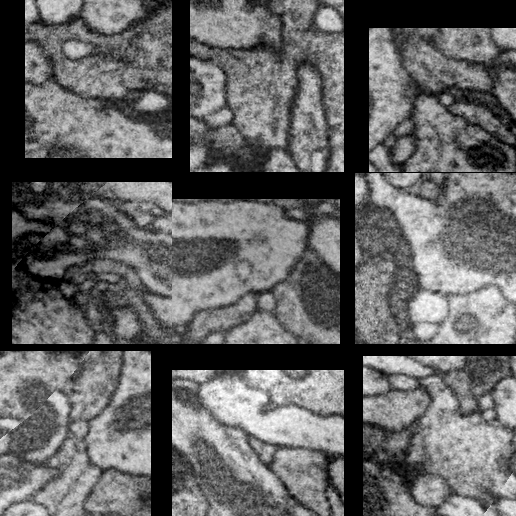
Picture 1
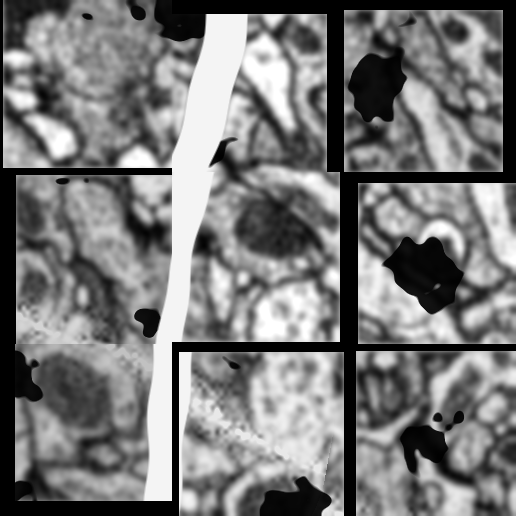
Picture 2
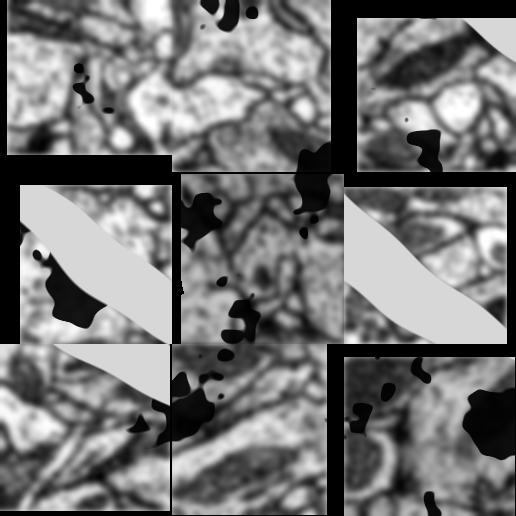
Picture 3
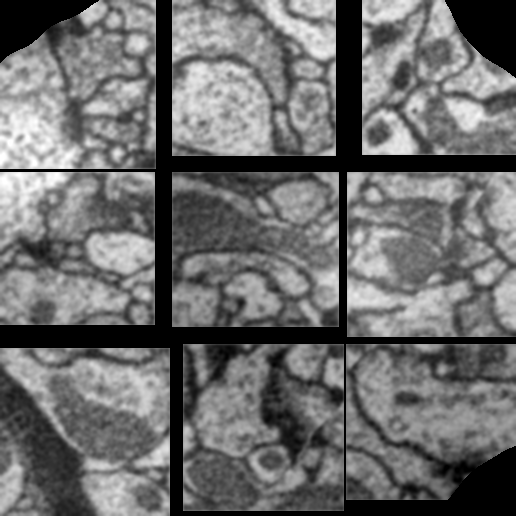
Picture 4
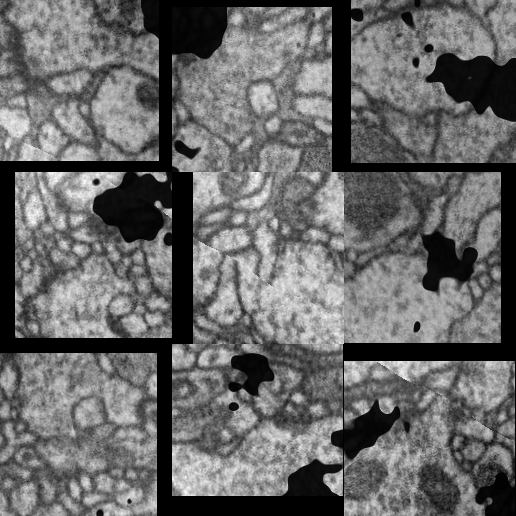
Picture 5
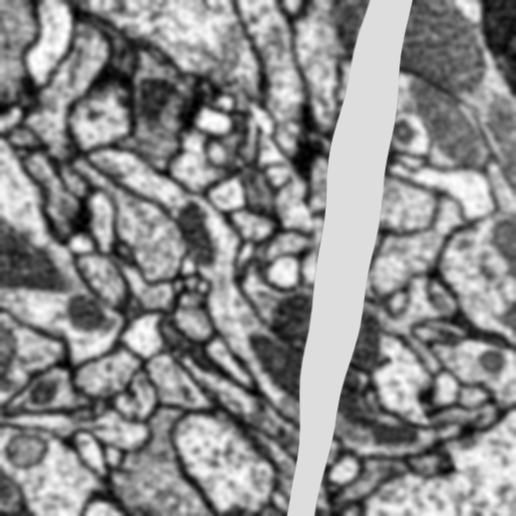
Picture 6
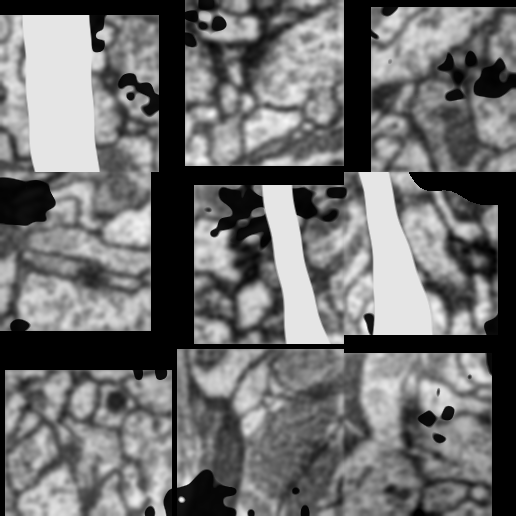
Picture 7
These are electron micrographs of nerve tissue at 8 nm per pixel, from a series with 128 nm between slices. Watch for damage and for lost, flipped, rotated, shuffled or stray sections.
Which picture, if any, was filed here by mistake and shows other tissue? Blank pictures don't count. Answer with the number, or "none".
5

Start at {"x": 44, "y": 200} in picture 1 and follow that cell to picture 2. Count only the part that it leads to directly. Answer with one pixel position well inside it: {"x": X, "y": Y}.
{"x": 505, "y": 191}

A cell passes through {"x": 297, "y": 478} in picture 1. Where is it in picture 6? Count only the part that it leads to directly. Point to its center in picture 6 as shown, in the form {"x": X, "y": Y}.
{"x": 475, "y": 361}

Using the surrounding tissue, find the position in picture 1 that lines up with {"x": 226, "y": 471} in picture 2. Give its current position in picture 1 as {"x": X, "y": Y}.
{"x": 66, "y": 475}

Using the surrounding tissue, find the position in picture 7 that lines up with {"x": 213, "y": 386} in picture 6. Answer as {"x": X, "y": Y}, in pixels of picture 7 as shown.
{"x": 68, "y": 418}

